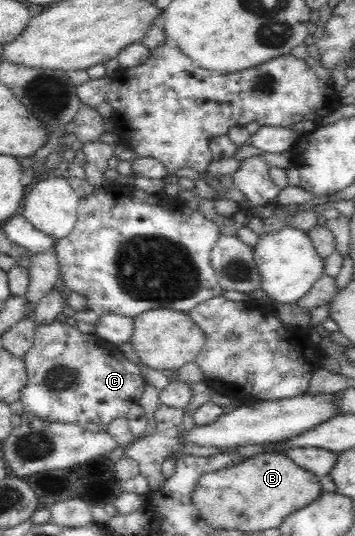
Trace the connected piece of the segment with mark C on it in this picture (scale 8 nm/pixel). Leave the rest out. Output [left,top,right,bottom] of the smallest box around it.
[20,318,148,433]

